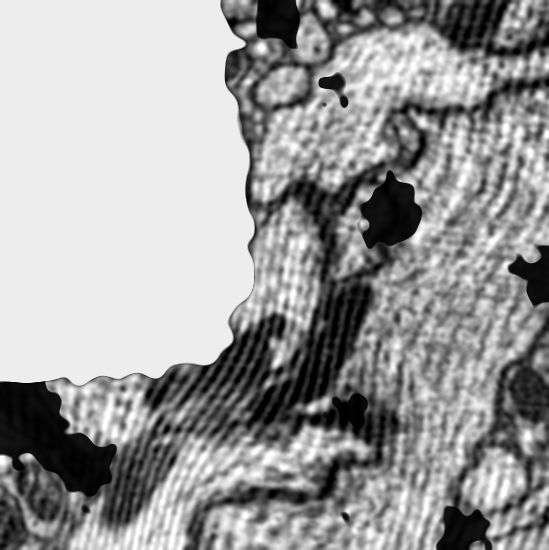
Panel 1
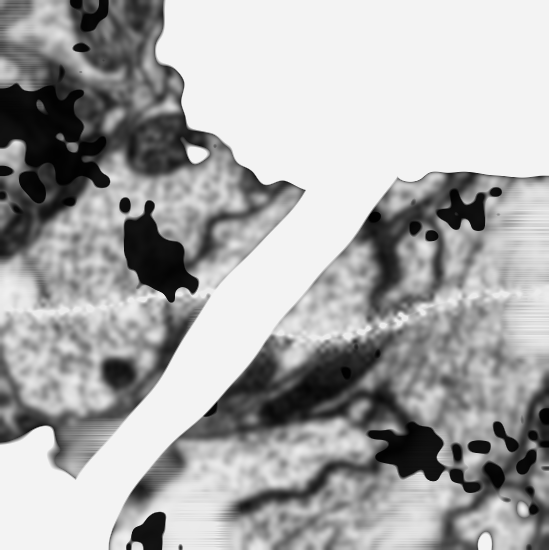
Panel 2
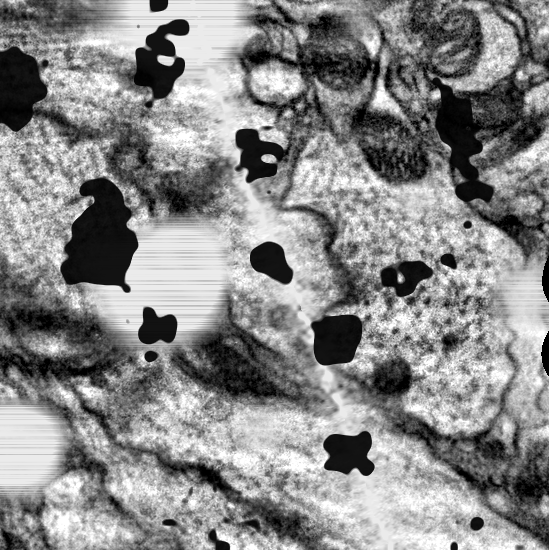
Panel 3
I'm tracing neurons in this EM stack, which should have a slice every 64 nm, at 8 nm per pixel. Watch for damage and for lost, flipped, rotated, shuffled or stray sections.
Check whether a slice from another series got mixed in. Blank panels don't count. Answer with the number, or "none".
none

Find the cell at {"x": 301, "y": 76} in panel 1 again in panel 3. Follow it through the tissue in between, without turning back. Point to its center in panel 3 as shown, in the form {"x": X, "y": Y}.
{"x": 275, "y": 82}

